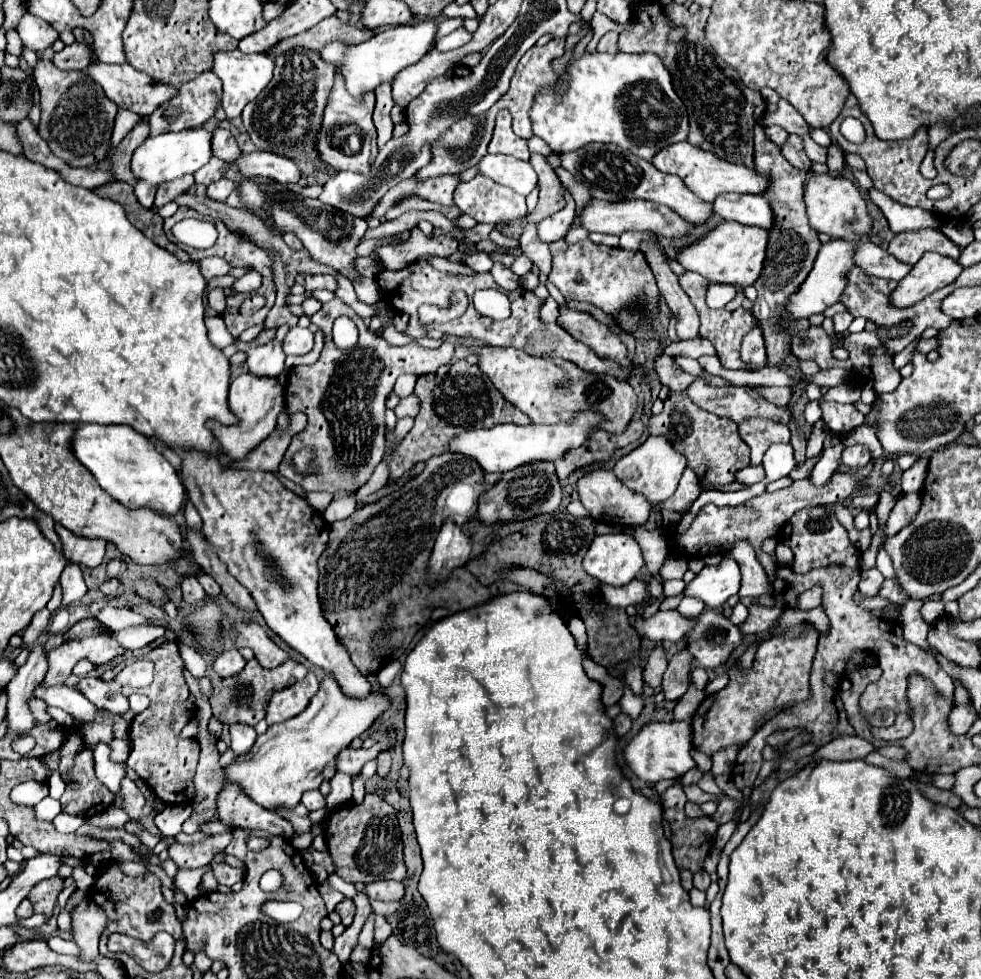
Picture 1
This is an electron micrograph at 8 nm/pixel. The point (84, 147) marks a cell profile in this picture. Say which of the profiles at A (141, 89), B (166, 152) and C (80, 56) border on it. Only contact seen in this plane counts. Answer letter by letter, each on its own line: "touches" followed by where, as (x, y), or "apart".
A: touches (101, 88)
B: apart
C: touches (65, 69)

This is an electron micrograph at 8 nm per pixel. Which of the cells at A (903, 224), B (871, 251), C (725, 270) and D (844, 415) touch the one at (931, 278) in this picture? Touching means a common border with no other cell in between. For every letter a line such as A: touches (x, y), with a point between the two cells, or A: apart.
A: apart
B: touches (905, 275)
C: apart
D: apart

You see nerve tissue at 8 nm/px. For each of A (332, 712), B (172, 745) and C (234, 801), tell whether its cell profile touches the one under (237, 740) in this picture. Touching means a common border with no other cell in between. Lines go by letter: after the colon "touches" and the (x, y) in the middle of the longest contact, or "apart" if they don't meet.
A: touches (249, 749)
B: apart
C: apart

